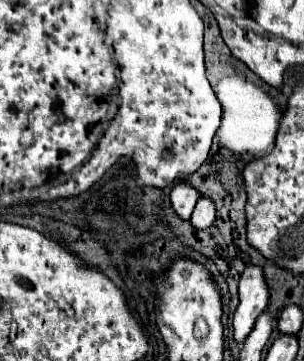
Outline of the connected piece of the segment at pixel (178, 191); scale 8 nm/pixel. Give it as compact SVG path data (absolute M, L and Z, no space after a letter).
M180 181L174 185L172 193L170 193L170 201L172 201L172 207L174 211L182 217L182 219L190 219L192 211L194 211L194 205L196 201L200 199L200 191L186 183L186 181Z

